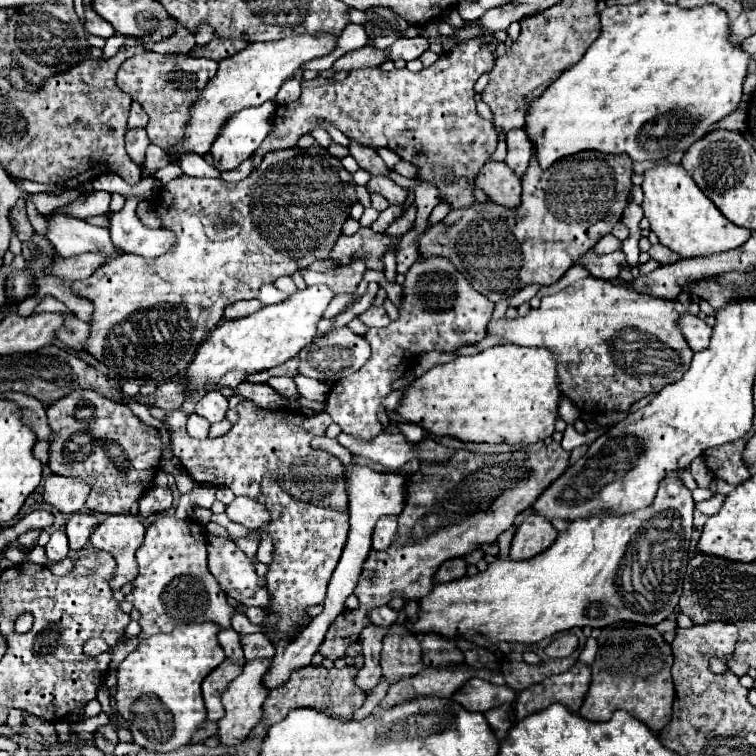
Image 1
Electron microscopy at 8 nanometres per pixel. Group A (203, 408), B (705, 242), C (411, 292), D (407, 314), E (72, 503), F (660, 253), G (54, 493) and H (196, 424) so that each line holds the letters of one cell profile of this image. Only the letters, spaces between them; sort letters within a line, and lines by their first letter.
A
B
C D
E G
F
H

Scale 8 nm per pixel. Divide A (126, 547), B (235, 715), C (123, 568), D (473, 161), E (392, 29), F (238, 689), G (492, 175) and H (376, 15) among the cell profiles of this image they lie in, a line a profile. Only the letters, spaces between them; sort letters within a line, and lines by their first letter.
A C
B F
D
E H
G

